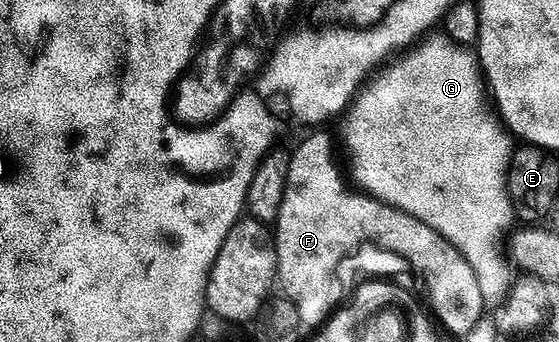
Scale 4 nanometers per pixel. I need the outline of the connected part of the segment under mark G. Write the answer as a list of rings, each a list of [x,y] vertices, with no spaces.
[[[436,32],[421,37],[412,46],[414,47],[413,50],[410,50],[411,48],[405,49],[403,51],[405,54],[401,58],[394,59],[392,66],[378,71],[372,79],[369,77],[356,90],[351,101],[348,102],[342,114],[344,123],[340,126],[340,134],[344,137],[344,150],[348,153],[348,170],[352,173],[353,180],[361,186],[359,189],[365,195],[377,198],[379,202],[385,202],[388,206],[393,206],[395,210],[401,210],[418,220],[422,220],[422,224],[434,228],[434,232],[442,235],[464,257],[466,264],[473,270],[478,282],[478,292],[481,293],[485,303],[504,302],[512,290],[510,288],[512,286],[513,267],[510,265],[510,258],[505,247],[503,250],[500,245],[503,242],[505,245],[506,235],[513,229],[512,222],[514,223],[512,201],[508,195],[508,165],[512,159],[514,138],[508,127],[501,122],[499,113],[490,101],[490,94],[486,89],[484,76],[480,69],[480,60],[475,49],[469,48],[463,42],[456,42],[443,32],[434,33]]]

